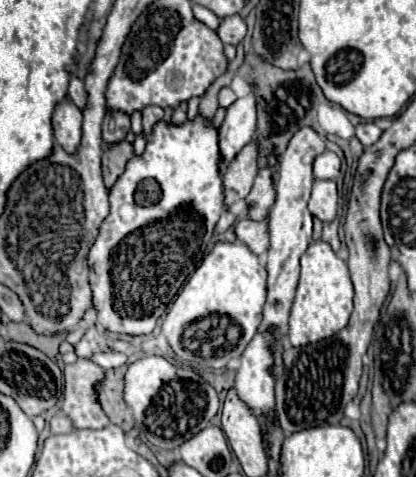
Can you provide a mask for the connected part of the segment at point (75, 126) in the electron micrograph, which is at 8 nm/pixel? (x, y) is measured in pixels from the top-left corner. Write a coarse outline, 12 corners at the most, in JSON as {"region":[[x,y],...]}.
{"region":[[70,100],[56,106],[56,142],[76,154],[82,140],[82,112]]}

